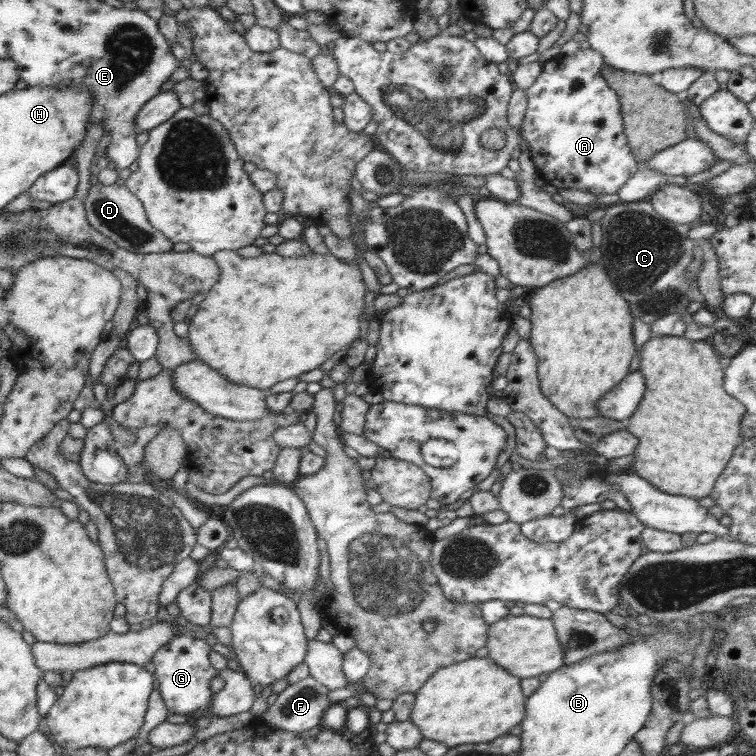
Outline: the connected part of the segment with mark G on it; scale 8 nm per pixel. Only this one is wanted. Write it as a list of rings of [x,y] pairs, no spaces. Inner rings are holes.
[[[178,635],[155,652],[152,662],[154,663],[154,677],[156,688],[159,689],[162,699],[168,708],[168,714],[197,715],[206,714],[206,708],[210,705],[213,692],[210,689],[210,681],[220,676],[220,671],[212,667],[210,663],[210,651],[212,647],[207,640],[198,640]]]

